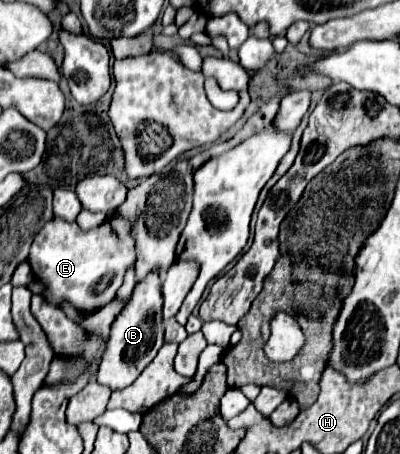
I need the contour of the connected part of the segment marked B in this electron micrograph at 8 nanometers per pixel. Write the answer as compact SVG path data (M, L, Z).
M153 271L145 279L135 283L131 301L115 317L111 325L109 343L107 343L103 361L99 365L97 381L103 385L109 385L113 391L131 385L141 375L141 371L155 359L157 351L165 343L163 335L165 331L161 323L161 277L157 271Z

